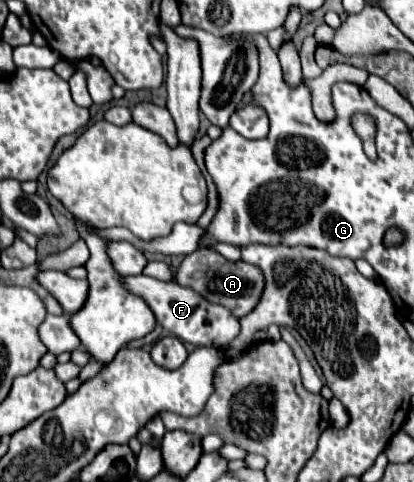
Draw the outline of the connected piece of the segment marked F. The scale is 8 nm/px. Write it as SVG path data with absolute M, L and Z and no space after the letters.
M146 275L126 277L124 283L130 291L140 295L152 307L158 323L166 331L170 331L172 335L176 335L186 343L192 343L196 347L216 345L216 349L222 349L222 345L228 345L230 341L234 341L234 337L238 337L238 329L240 329L238 317L234 317L234 313L230 313L230 309L226 309L224 305L214 305L212 301L198 297L198 293L194 293L194 289L190 287L182 287L176 281L168 281L168 283L158 281Z

